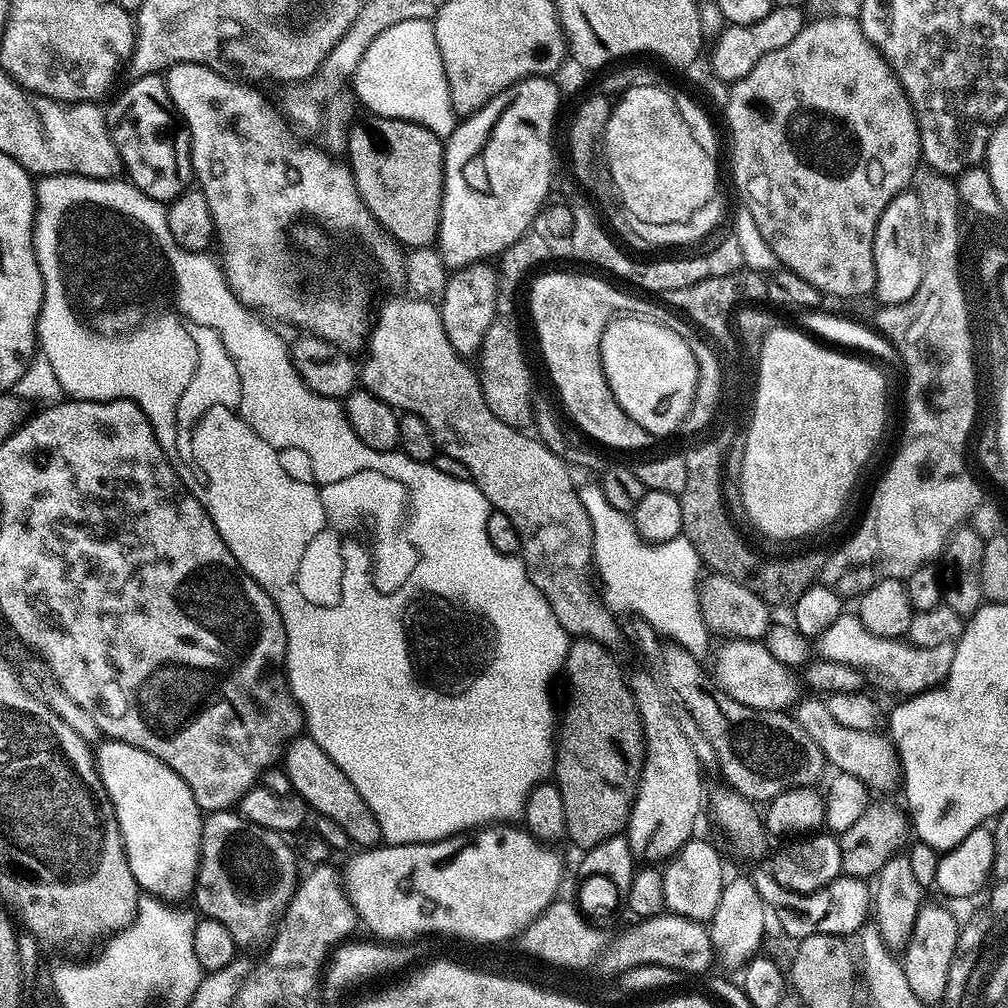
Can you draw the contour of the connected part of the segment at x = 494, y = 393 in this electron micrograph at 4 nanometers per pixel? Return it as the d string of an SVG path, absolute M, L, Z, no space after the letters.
M494 322L490 330L486 330L486 338L482 342L478 357L478 363L480 363L478 375L486 398L486 406L490 406L493 414L502 422L506 422L506 426L524 430L533 423L532 372L528 369L524 348L520 345L515 330L507 328L504 324L507 323Z

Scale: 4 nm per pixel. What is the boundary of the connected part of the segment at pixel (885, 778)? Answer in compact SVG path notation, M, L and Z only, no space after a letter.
M818 696L803 697L794 706L794 719L813 739L814 744L823 752L825 761L835 771L850 774L858 778L869 789L886 790L892 787L900 778L899 756L893 747L891 739L883 733L876 734L871 730L852 730L842 726L832 718L826 700Z

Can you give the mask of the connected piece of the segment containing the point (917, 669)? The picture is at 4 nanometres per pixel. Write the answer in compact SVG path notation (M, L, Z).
M851 611L841 612L840 617L818 637L819 655L825 660L842 662L858 670L869 685L884 692L897 692L897 697L907 698L930 688L938 688L954 666L955 643L942 646L918 646L907 638L895 640L875 636L862 624L860 617Z

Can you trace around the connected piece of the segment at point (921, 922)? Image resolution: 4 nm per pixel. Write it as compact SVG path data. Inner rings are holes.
M925 903L918 910L917 921L914 922L913 933L902 952L902 963L906 970L906 979L910 989L927 1006L939 1005L948 987L950 960L954 955L961 925L956 916L948 908L940 904Z

